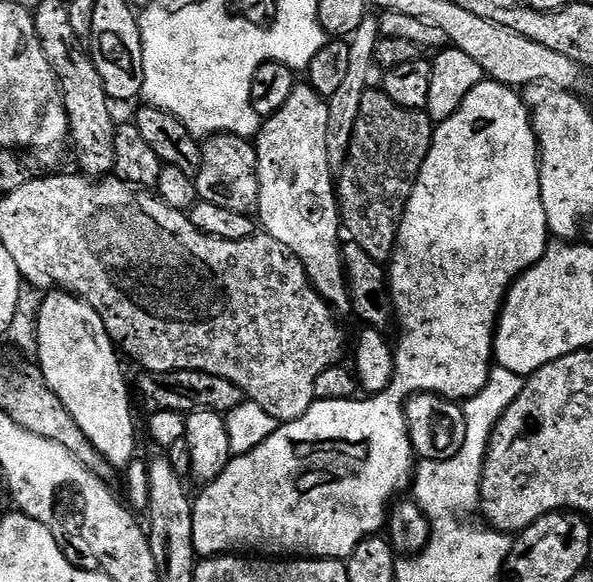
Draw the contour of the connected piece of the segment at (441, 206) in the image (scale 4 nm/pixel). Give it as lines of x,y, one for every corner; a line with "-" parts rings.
485,79
481,81
478,87
474,87
474,91
470,91
470,95
466,95
466,99
462,99
462,107
458,107
458,111
454,111
454,115
450,119
441,121
435,126
432,135
432,146
426,155
426,159
422,163
422,171
418,175
416,186
410,195
408,206
404,212
404,218
400,224
398,239
396,240
396,249
392,252
392,259
390,262
390,292
392,294
392,306
396,308
395,324
398,326
398,333
400,329
400,338
395,338
394,341
396,358
394,359
394,375
392,376
390,387
386,387
386,391
382,391
381,393
365,396
363,398
365,401
360,401
361,399
353,399
351,401
315,400
309,410
306,411
301,418
298,418
296,421
281,424
274,431
274,435
270,435
270,439
266,439
266,443
262,443
257,449
250,451
249,453
233,456
232,460
228,462
226,471
222,471
222,475
218,475
216,481
210,482
209,485
203,486
203,488
199,490
201,492
200,498
197,496
192,506
192,510
194,511
194,547
196,548
197,554
199,554
201,558
218,557
221,555
263,555
268,559
327,559
330,561
344,561
355,551
358,547
358,543
362,543
368,537
377,536
377,534
385,528
390,512
390,506
397,500
398,495
400,495
396,493
402,492
407,485
409,488
410,482
414,477
414,454
412,452
412,444
410,443
410,435
408,434
408,415
406,412
408,398
412,397
415,393
433,393
439,397
447,397
450,401
463,403
467,401
469,397
478,395
478,391
482,391
482,387
486,387
488,376
491,375
494,368
496,324
500,321
500,308
504,306
504,300
508,298
508,291
512,288
512,284
515,283
531,265
538,264
542,259
544,252
549,248
550,234
548,232
548,224
546,223
546,207
542,207
542,195
540,194
540,154
536,143
536,132
532,130
532,119
528,115
528,108
524,105
523,96
521,96
515,88
507,85
499,85
497,81

